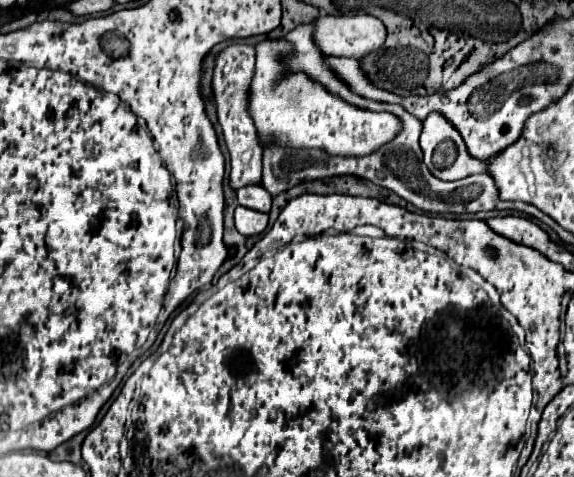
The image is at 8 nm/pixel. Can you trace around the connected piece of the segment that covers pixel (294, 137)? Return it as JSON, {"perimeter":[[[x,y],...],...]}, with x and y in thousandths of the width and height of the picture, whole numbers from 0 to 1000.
{"perimeter":[[[497,80],[458,84],[444,92],[448,130],[444,130],[441,168],[430,197],[434,205],[430,226],[448,268],[451,302],[458,310],[465,306],[556,310],[577,327],[601,327],[601,331],[643,327],[646,319],[657,319],[667,302],[678,302],[702,273],[702,256],[688,239],[650,235],[650,231],[611,222],[591,197],[577,197],[559,172],[540,168],[535,155],[500,151],[497,126],[510,109],[510,101],[507,105],[503,101],[507,101],[507,88]]]}

